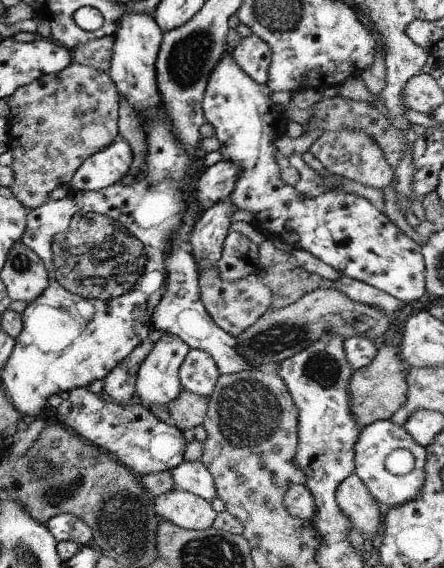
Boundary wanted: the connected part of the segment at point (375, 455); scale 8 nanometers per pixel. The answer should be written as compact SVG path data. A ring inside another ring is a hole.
M377 420L363 427L357 434L354 451L354 468L353 473L357 475L367 487L367 491L373 496L383 509L389 507L399 507L401 503L409 503L409 499L415 499L419 495L421 483L425 477L425 448L413 443L409 433L403 429L403 426L391 423L391 420ZM395 449L405 449L414 454L415 463L413 469L407 475L391 475L385 469L385 457L395 451Z

